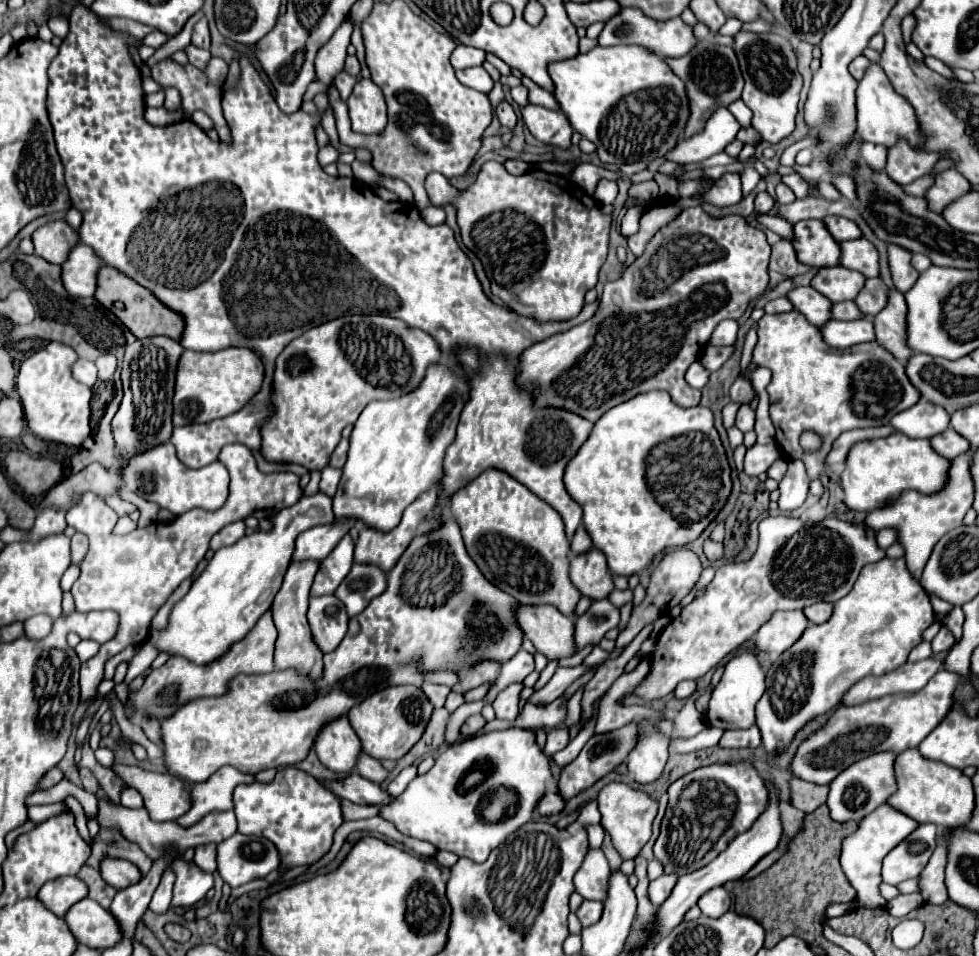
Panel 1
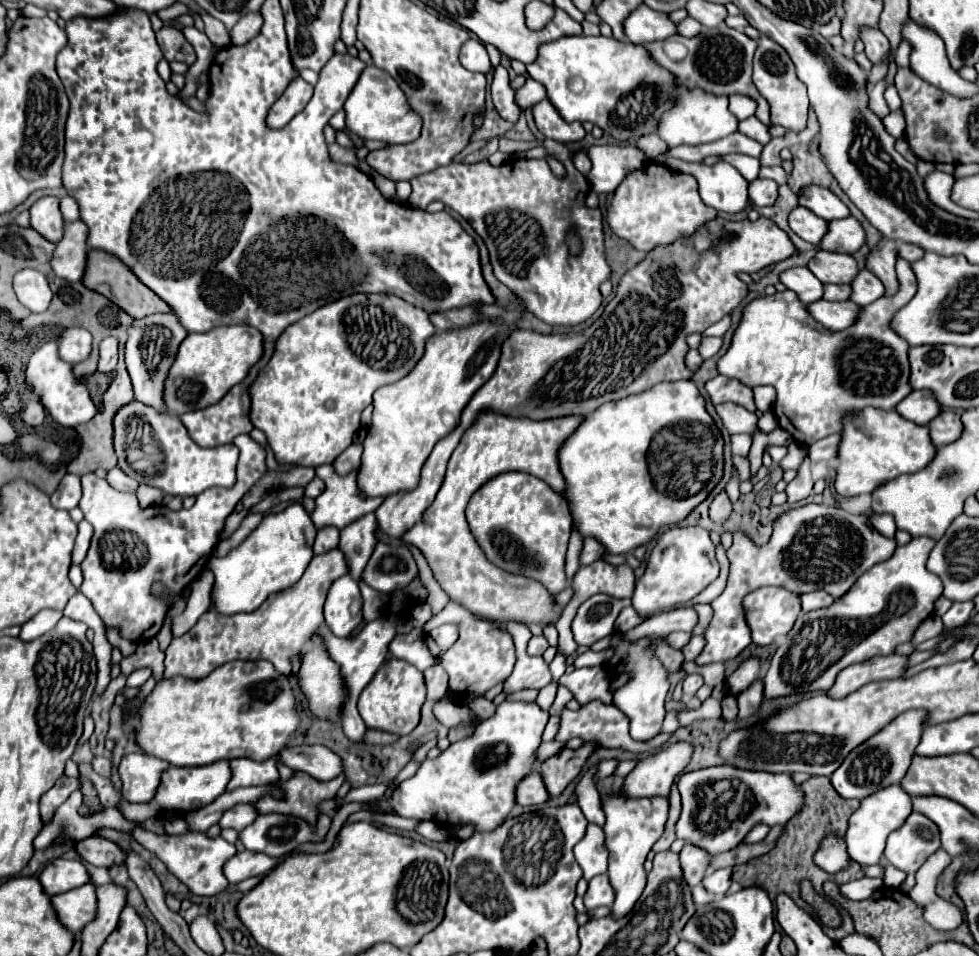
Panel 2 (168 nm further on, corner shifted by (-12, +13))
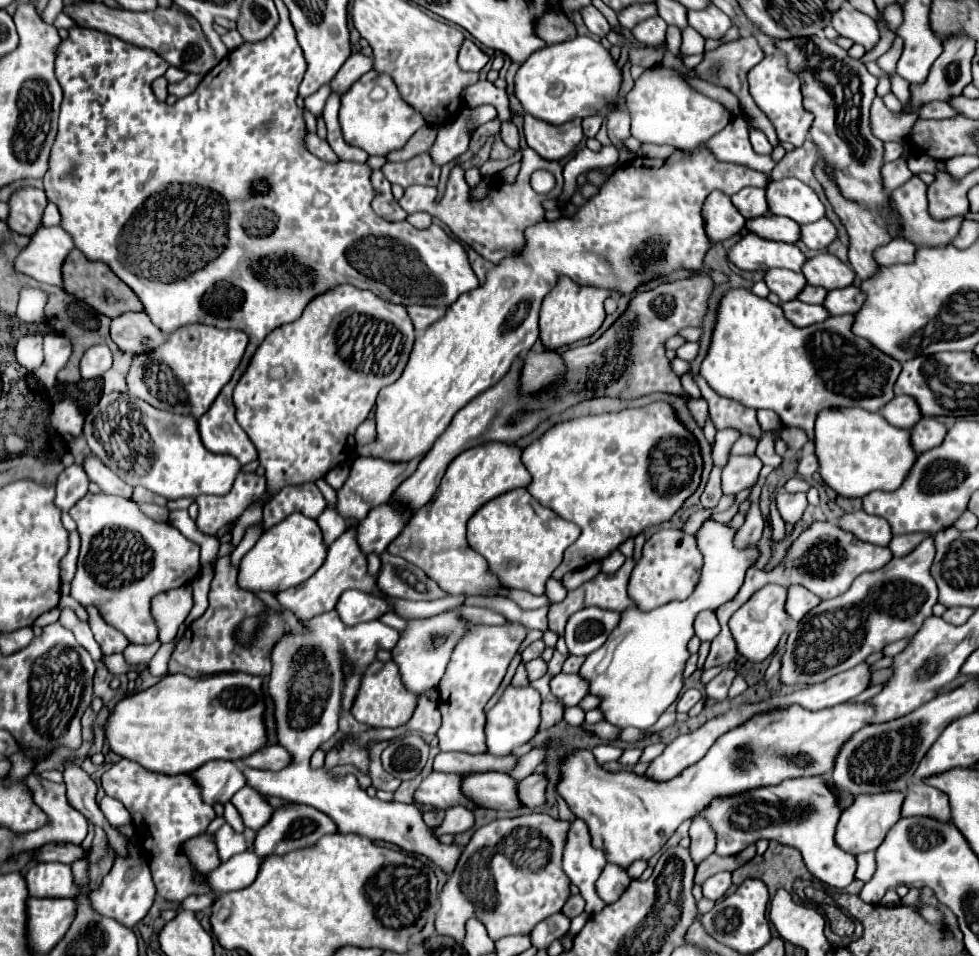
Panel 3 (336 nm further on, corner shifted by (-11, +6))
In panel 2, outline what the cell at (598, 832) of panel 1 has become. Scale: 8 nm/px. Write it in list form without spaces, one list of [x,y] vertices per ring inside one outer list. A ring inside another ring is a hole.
[[[593,766],[593,768],[581,778],[581,782],[577,784],[577,798],[579,798],[579,806],[581,806],[583,814],[585,814],[585,818],[587,818],[591,824],[605,826],[603,804],[601,804],[597,786],[595,786],[595,782],[593,782],[595,770],[597,770],[597,766]]]

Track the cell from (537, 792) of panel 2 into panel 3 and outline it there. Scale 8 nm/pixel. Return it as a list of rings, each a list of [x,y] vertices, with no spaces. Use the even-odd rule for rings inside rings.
[[[468,773],[462,777],[460,791],[470,797],[476,807],[496,809],[496,811],[516,811],[522,809],[516,795],[516,781],[506,773]]]

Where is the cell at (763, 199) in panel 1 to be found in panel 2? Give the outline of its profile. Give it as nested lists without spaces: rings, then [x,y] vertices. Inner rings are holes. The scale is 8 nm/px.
[[[753,180],[749,184],[749,200],[755,206],[773,206],[777,200],[777,182],[773,180]]]

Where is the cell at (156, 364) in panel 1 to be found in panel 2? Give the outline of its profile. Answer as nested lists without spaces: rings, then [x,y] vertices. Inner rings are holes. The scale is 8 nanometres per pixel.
[[[155,314],[141,320],[135,320],[135,326],[129,330],[129,340],[125,344],[125,364],[133,382],[135,400],[143,402],[145,406],[155,408],[157,412],[167,412],[163,390],[165,380],[169,376],[169,368],[175,362],[175,354],[181,346],[181,342],[187,338],[187,330],[179,322],[175,314]]]

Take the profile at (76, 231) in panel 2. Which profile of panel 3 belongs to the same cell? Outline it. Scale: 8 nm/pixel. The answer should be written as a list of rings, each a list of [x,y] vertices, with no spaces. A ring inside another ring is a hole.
[[[40,227],[14,259],[14,271],[40,283],[62,285],[60,267],[70,249],[74,249],[72,237],[62,227]]]

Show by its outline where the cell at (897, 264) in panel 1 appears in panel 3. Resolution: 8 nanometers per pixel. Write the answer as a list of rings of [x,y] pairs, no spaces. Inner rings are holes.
[[[730,289],[718,303],[716,325],[708,353],[700,365],[700,375],[718,395],[734,399],[744,407],[772,409],[780,415],[784,425],[800,427],[814,439],[814,419],[818,411],[826,407],[862,407],[866,411],[880,411],[880,407],[894,397],[892,387],[900,373],[900,363],[878,353],[868,341],[854,337],[854,333],[850,333],[852,323],[852,315],[838,315],[800,329],[790,325],[790,321],[782,317],[780,307],[772,305],[768,299],[756,297],[748,289]]]

